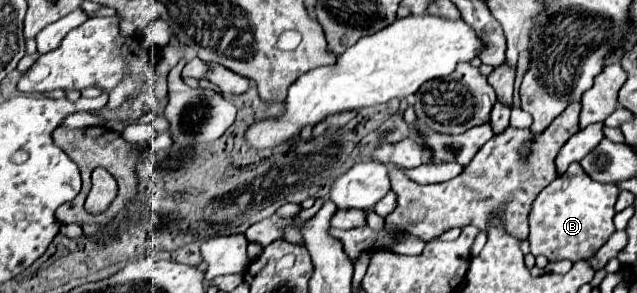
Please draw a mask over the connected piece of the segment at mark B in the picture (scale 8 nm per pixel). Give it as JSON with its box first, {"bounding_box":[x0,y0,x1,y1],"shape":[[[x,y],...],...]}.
{"bounding_box":[530,163,620,261],"shape":[[[578,163],[570,165],[566,173],[554,179],[544,191],[536,197],[532,213],[530,213],[530,253],[544,255],[548,261],[570,259],[582,261],[590,259],[614,233],[614,205],[620,189],[616,185],[596,183],[582,173]]]}

